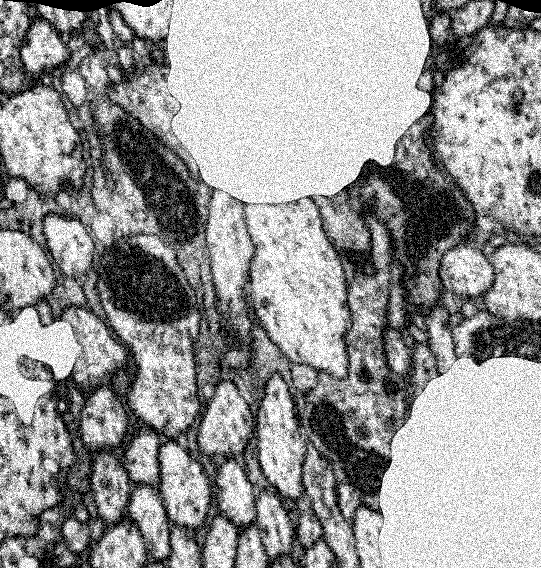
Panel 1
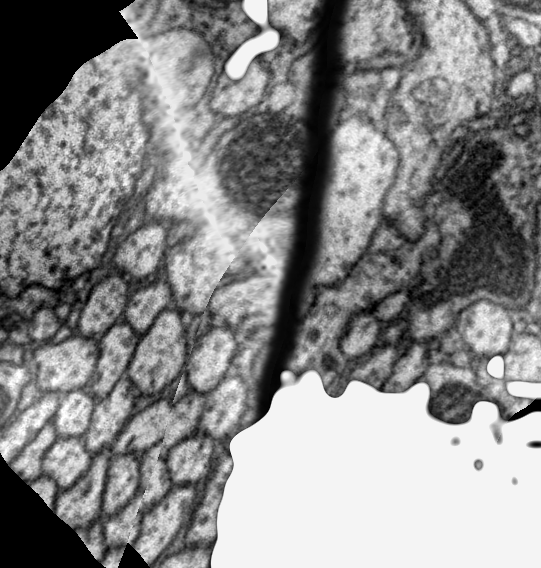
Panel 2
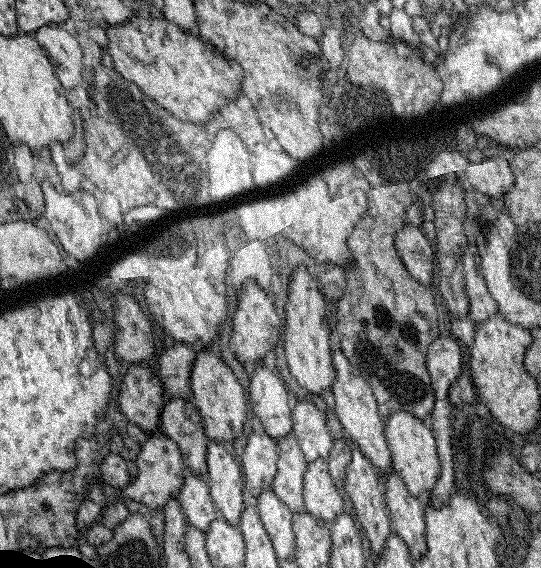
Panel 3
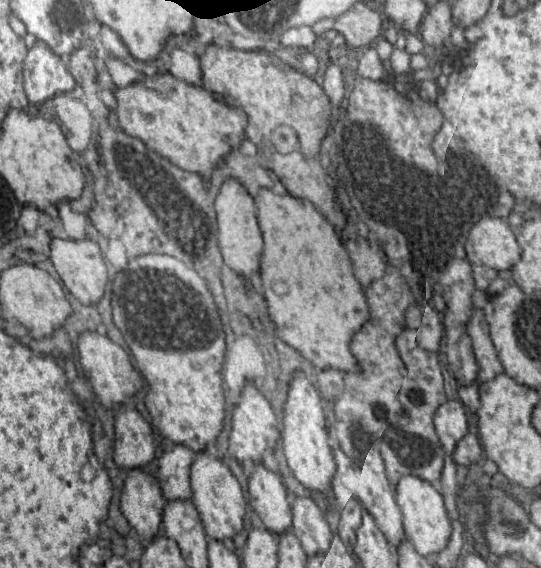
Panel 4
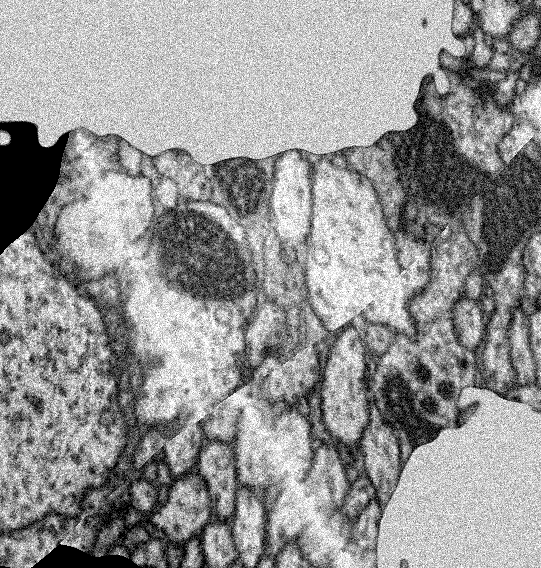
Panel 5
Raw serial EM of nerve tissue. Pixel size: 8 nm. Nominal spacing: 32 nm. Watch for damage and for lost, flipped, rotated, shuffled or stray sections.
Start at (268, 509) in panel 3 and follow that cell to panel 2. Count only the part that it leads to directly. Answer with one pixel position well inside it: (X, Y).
(123, 484)

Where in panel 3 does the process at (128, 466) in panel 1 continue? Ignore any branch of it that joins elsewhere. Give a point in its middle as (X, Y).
(174, 365)

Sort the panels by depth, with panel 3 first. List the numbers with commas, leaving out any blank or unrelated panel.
3, 4, 5, 2, 1

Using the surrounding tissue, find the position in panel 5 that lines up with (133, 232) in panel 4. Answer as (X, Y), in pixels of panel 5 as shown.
(187, 173)

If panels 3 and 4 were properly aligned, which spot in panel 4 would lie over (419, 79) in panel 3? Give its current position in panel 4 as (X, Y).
(418, 113)

